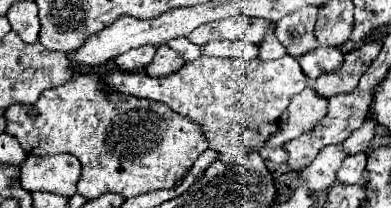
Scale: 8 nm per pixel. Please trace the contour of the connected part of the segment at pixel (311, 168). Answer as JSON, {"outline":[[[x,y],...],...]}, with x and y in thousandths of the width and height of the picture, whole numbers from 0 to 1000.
{"outline":[[[847,692],[847,712],[826,712],[816,750],[770,827],[775,875],[790,894],[795,923],[821,923],[836,913],[841,894],[857,885],[862,865],[862,817],[872,808],[877,769],[893,740],[877,731],[877,692]]]}

